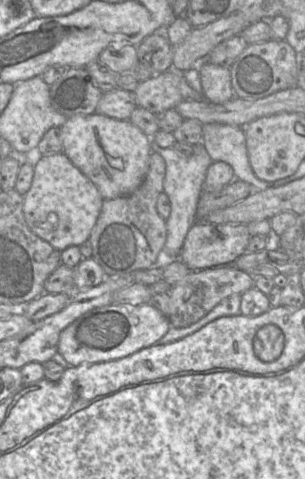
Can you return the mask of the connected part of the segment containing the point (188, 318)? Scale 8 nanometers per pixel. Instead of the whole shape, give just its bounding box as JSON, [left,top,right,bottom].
[168,265,255,327]

